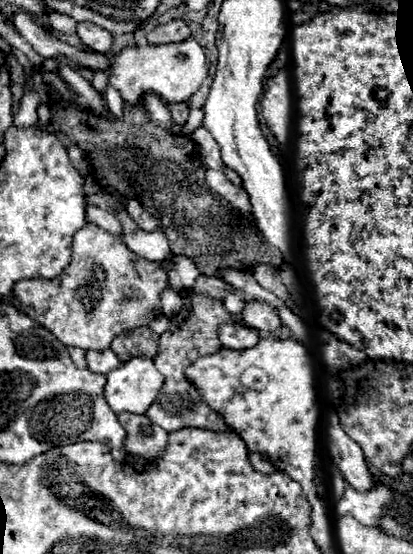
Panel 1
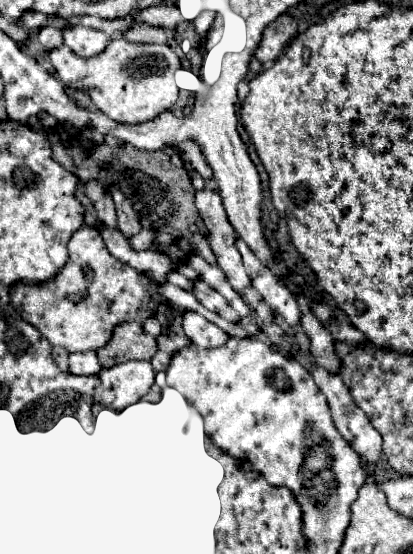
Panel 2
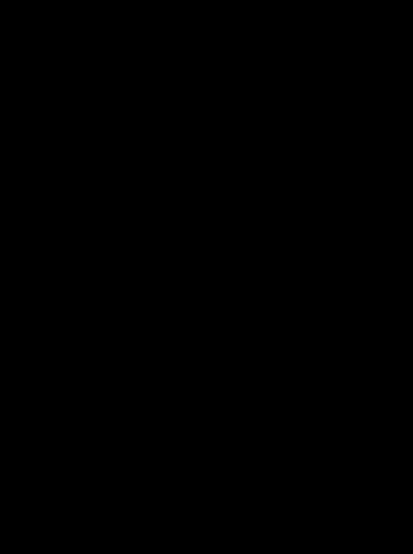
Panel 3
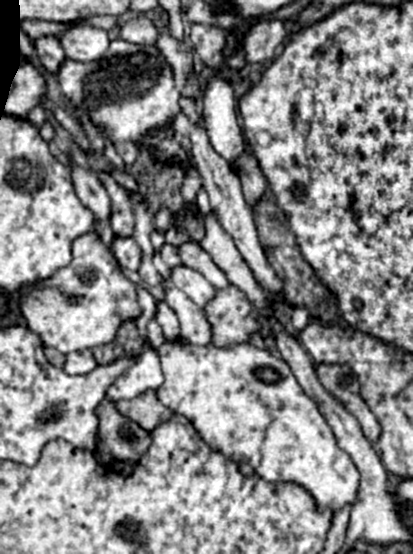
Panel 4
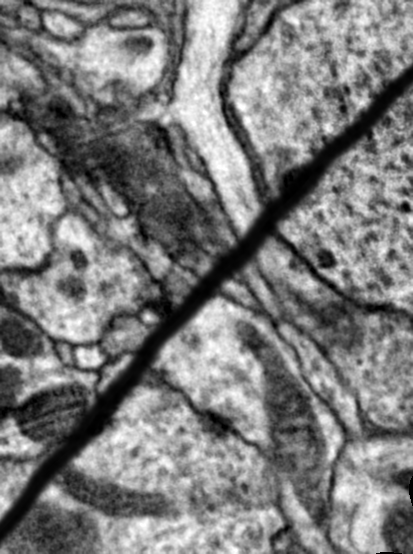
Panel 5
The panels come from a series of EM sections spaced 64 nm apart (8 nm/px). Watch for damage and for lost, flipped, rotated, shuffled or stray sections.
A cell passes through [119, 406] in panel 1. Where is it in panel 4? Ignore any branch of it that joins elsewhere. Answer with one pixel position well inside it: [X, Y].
[146, 374]

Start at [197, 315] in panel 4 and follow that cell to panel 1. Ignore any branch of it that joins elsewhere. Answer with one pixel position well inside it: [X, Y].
[238, 336]

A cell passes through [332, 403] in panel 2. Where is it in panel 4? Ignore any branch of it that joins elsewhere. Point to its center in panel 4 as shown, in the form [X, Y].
[342, 382]

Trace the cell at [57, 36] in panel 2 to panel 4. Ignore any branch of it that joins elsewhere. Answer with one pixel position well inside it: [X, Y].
[51, 54]

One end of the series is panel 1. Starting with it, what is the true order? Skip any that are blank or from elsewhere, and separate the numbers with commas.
1, 5, 2, 4

